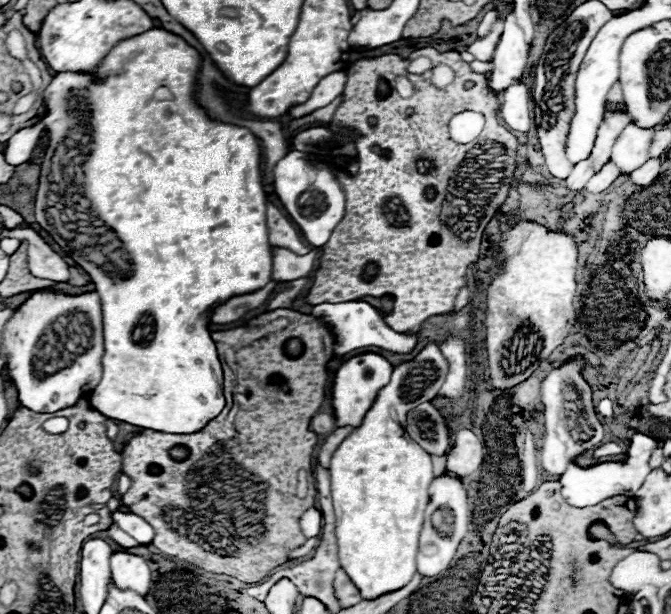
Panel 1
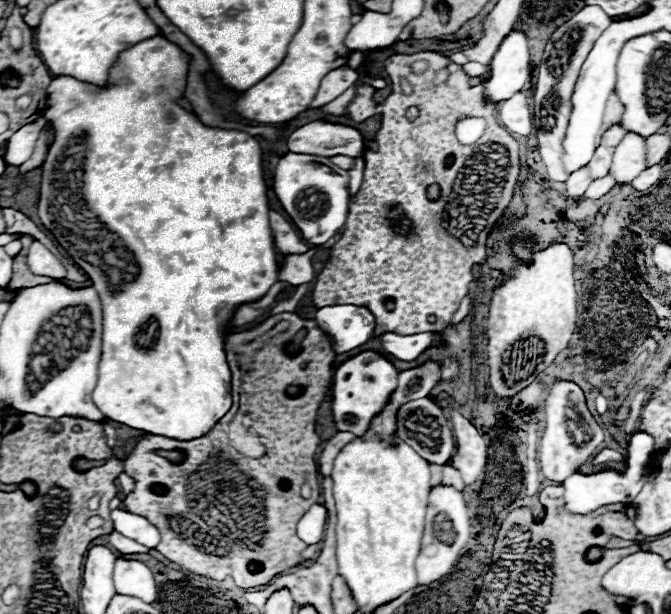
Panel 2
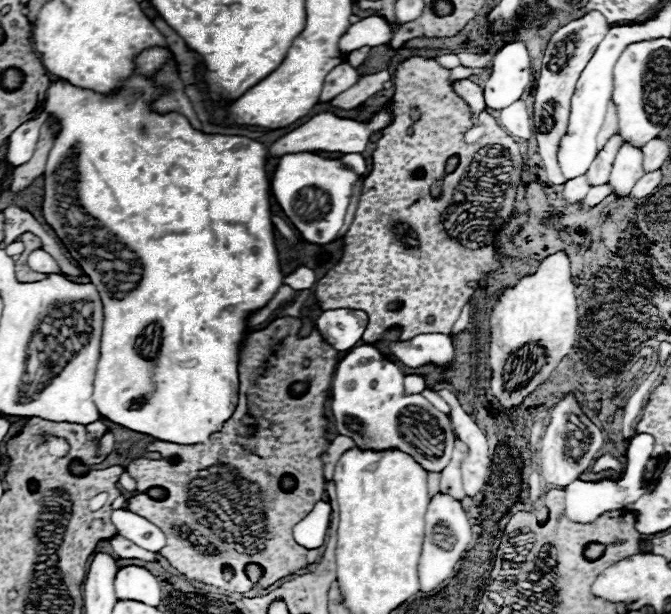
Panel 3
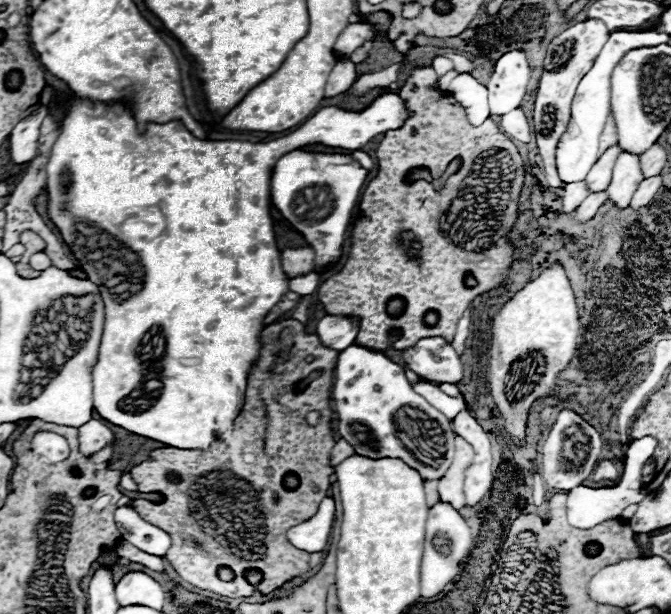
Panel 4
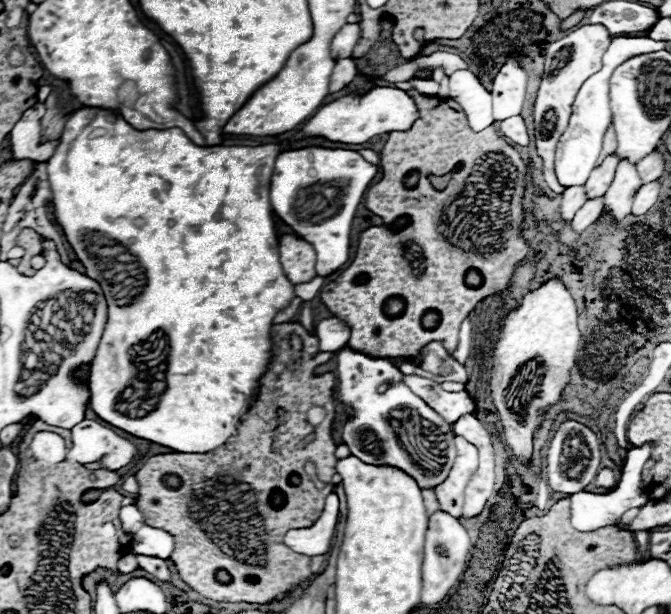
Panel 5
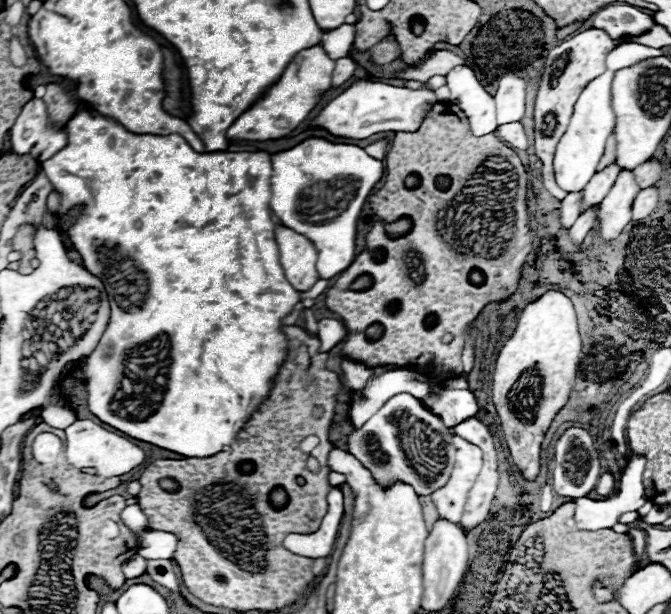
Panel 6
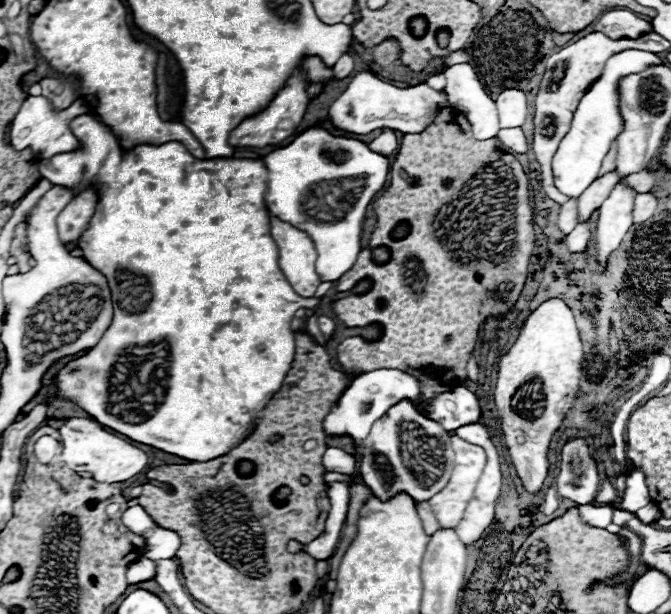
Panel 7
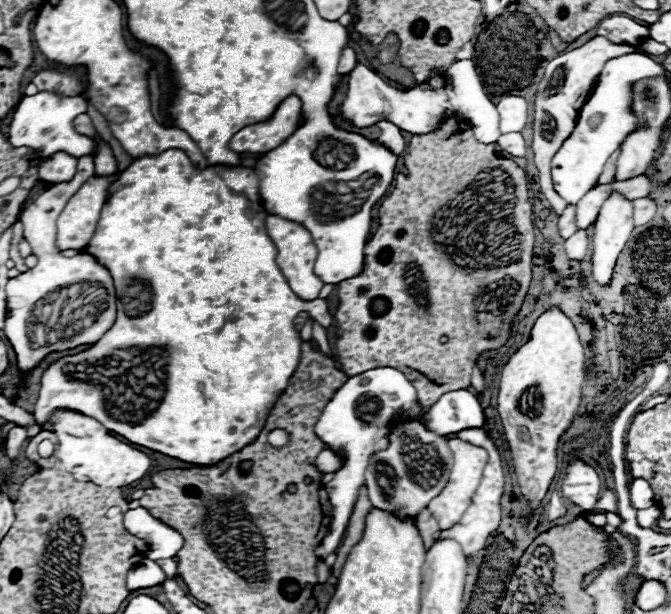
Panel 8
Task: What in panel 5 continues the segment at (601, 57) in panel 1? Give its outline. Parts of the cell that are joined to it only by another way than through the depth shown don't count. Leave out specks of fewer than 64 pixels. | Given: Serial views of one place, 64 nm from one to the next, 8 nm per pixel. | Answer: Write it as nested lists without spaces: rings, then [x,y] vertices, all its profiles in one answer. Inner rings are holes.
[[[614,36],[608,50],[602,56],[602,68],[580,86],[580,92],[578,92],[574,106],[572,106],[574,110],[570,116],[570,124],[568,124],[564,136],[560,136],[560,142],[556,148],[554,168],[556,168],[556,176],[562,186],[582,186],[588,180],[590,172],[596,168],[596,160],[602,150],[604,132],[612,122],[610,94],[608,94],[610,92],[610,76],[616,66],[620,66],[624,60],[628,60],[632,56],[636,56],[636,36]]]

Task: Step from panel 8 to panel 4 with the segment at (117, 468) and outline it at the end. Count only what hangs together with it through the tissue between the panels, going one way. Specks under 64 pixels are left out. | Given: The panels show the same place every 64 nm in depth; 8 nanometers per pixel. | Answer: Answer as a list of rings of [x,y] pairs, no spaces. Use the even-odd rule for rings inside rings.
[[[90,420],[84,426],[80,426],[78,436],[80,436],[80,452],[84,456],[92,456],[104,444],[114,442],[112,430],[108,426],[104,426],[100,420]]]

